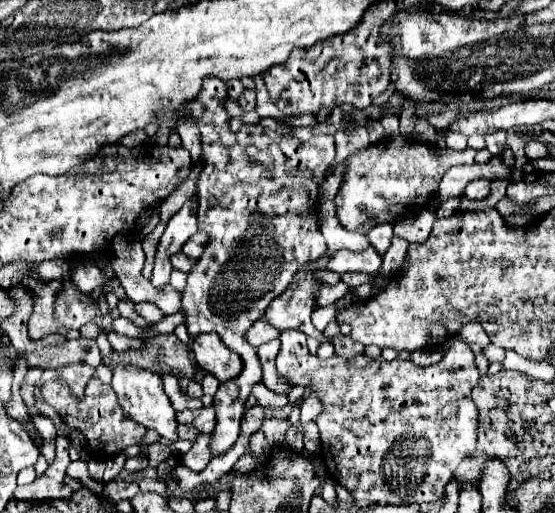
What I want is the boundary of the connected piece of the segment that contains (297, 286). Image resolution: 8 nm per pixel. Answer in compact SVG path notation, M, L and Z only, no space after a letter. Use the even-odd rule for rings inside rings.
M307 262L295 274L291 286L287 286L287 290L279 294L279 298L275 298L271 306L267 306L263 318L277 330L295 328L319 342L331 342L311 324L311 314L315 310L317 292L321 286L325 286L325 282L319 278L319 270L313 268L311 262Z

